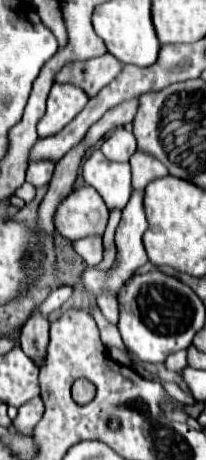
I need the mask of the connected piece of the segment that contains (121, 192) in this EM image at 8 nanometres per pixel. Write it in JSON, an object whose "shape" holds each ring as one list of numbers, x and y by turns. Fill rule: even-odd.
{"shape":[[99,149,85,159,83,179,97,189,109,209,123,209,131,197,129,163,113,163]]}

